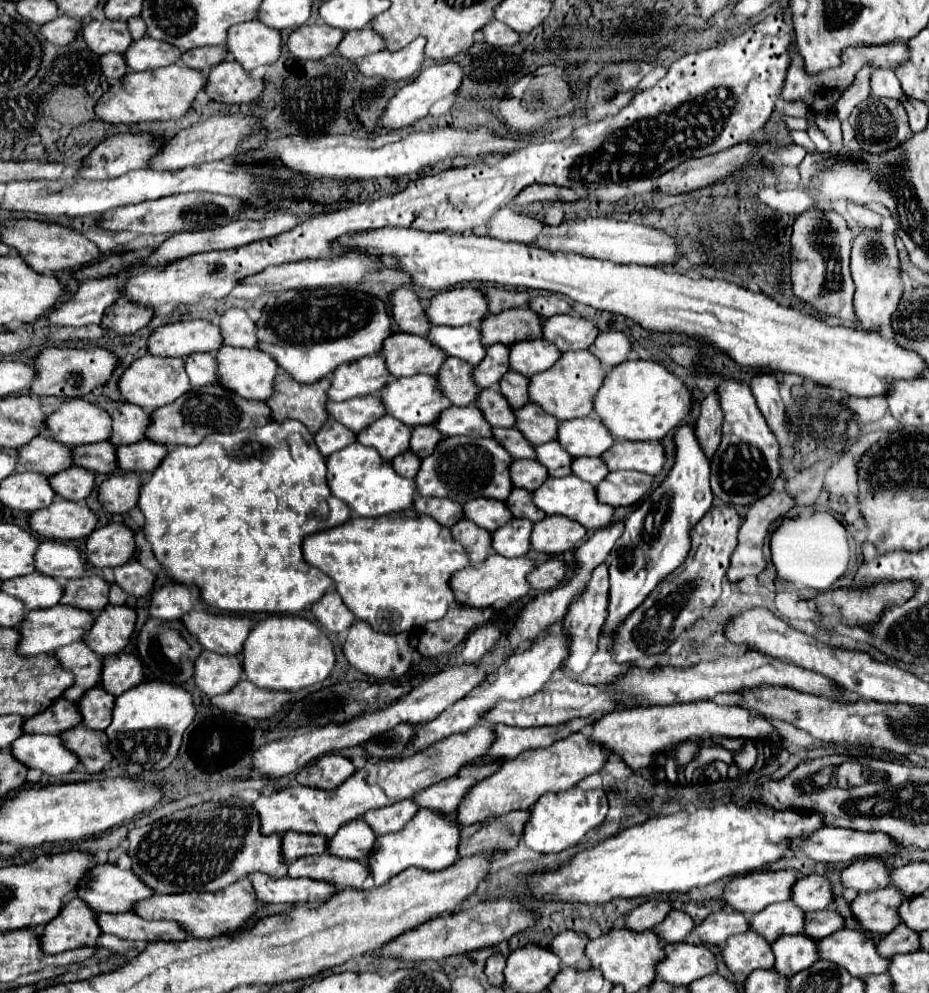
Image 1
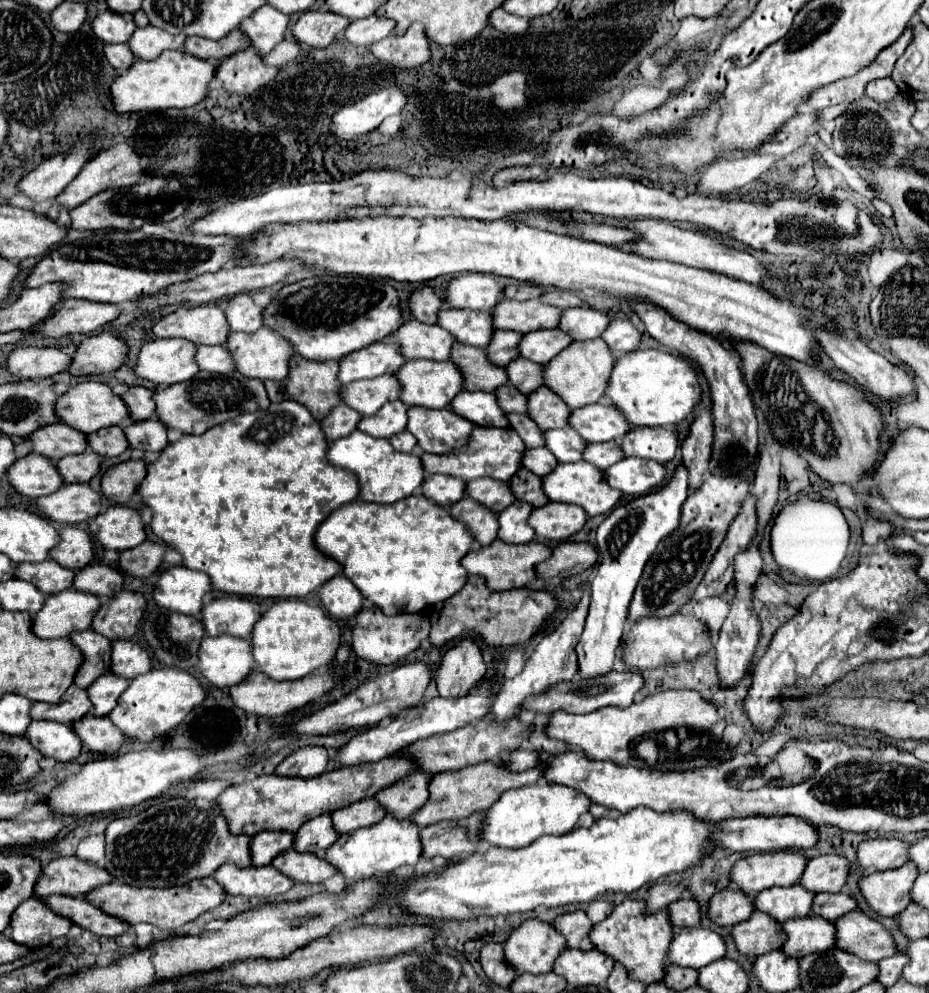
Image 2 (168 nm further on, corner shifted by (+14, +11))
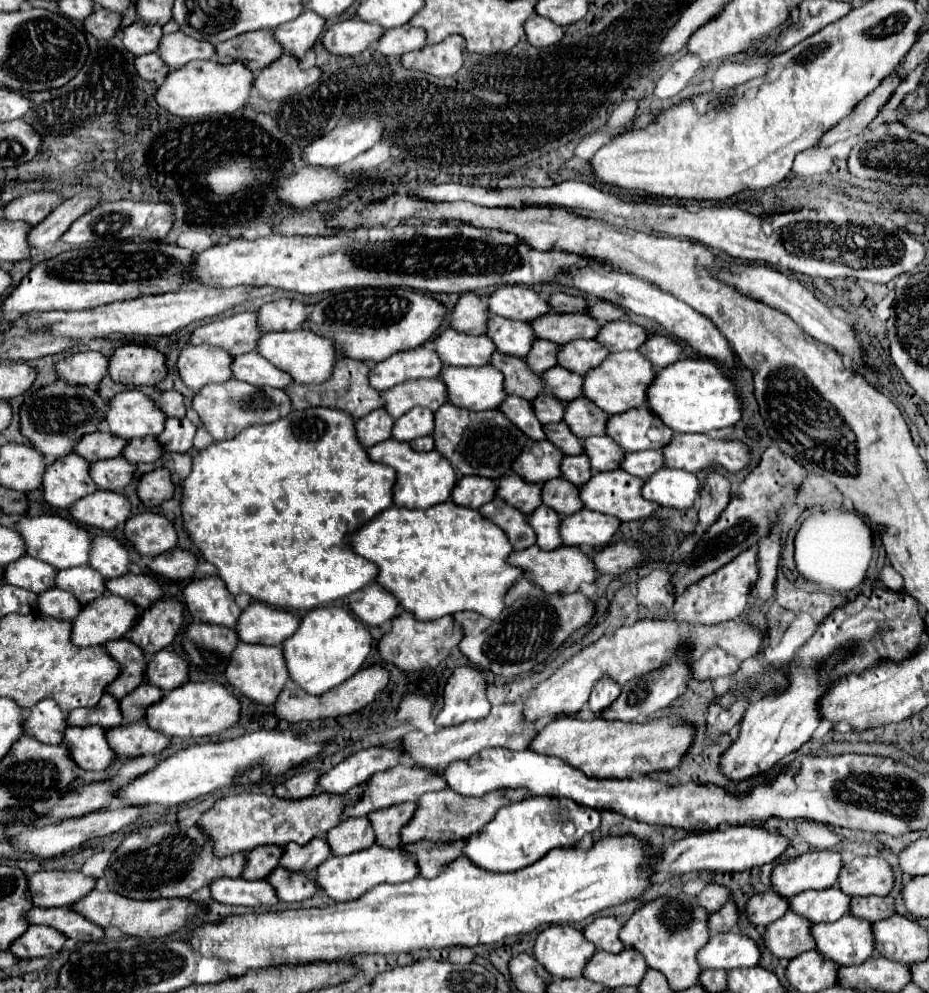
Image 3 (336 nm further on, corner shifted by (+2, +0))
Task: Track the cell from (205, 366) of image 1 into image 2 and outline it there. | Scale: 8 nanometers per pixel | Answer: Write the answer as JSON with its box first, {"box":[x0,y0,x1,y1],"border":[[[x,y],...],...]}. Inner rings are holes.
{"box":[194,346,234,372],"border":[[[198,346],[194,360],[198,364],[198,370],[206,370],[206,372],[234,370],[232,358],[228,356],[228,350],[224,346]]]}

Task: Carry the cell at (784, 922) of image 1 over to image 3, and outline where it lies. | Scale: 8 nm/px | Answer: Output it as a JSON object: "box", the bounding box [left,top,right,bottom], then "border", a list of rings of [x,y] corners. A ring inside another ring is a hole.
{"box":[790,885,852,923],"border":[[[838,885],[824,891],[804,891],[790,899],[790,909],[798,915],[806,915],[812,923],[836,921],[848,913],[852,897]]]}

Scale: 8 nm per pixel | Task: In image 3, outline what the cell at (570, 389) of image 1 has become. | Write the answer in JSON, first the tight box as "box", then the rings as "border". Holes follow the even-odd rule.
{"box":[584,351,656,415],"border":[[[620,351],[612,353],[600,367],[596,367],[596,371],[590,371],[584,377],[584,395],[598,407],[604,407],[604,411],[608,411],[610,415],[616,415],[644,405],[648,387],[654,379],[656,371],[640,351]]]}

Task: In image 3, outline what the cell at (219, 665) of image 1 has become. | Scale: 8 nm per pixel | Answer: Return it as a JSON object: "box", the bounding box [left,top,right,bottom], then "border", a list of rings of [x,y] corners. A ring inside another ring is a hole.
{"box":[226,643,290,705],"border":[[[240,643],[240,647],[236,647],[236,651],[232,653],[230,665],[226,669],[226,679],[228,679],[228,685],[232,689],[240,691],[242,695],[250,697],[252,701],[262,703],[262,705],[274,705],[284,683],[290,679],[282,647]]]}

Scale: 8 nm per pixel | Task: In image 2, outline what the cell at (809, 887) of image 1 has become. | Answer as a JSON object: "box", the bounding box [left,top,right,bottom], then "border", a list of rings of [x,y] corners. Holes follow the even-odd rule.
{"box":[800,856,848,894],"border":[[[816,856],[808,860],[804,874],[800,876],[800,886],[810,892],[832,892],[838,894],[848,876],[848,862],[842,856]]]}

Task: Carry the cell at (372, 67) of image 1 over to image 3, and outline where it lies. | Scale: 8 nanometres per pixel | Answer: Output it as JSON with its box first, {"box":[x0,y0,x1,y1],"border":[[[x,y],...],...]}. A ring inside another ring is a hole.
{"box":[402,35,464,77],"border":[[[450,35],[436,45],[426,45],[420,51],[402,55],[402,63],[408,69],[426,71],[436,77],[450,77],[462,67],[464,63],[462,53],[464,53],[464,37]]]}

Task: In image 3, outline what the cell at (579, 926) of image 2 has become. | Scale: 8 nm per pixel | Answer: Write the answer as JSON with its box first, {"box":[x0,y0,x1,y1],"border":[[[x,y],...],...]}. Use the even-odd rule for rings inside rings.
{"box":[584,917,626,953],"border":[[[598,917],[584,929],[584,935],[598,949],[620,953],[622,949],[626,949],[626,945],[618,939],[620,929],[622,929],[622,923],[616,917]]]}

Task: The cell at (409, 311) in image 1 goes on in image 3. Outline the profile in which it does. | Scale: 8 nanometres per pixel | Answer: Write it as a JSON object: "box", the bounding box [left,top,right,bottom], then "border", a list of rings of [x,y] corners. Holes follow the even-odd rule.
{"box":[452,293,490,335],"border":[[[466,293],[458,299],[454,313],[452,313],[452,329],[468,335],[484,335],[490,311],[482,297],[474,293]]]}

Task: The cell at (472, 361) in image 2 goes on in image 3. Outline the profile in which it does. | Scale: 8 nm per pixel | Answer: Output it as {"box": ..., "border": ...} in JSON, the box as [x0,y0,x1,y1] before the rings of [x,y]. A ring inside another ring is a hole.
{"box":[490,351,544,401],"border":[[[496,351],[496,355],[492,357],[490,365],[498,367],[504,373],[506,391],[510,395],[518,395],[518,397],[524,397],[524,399],[532,401],[544,391],[542,377],[536,375],[528,367],[526,359],[522,359],[522,357],[514,357],[514,355],[506,355],[506,353]]]}

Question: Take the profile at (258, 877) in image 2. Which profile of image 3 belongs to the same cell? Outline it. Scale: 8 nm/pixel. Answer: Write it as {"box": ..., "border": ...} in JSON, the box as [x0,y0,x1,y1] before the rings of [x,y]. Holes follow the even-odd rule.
{"box":[210,879,276,907],"border":[[[214,879],[210,885],[210,895],[218,903],[226,905],[248,905],[248,907],[260,907],[260,905],[276,905],[276,891],[272,891],[270,883],[266,879],[260,881],[246,881],[246,879]]]}

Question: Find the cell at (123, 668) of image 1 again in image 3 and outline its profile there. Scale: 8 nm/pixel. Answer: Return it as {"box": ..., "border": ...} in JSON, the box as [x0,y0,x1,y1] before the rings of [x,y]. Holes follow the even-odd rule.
{"box":[146,649,190,693],"border":[[[162,649],[150,657],[146,677],[148,677],[148,683],[168,693],[184,685],[188,681],[188,673],[190,673],[190,665],[182,655]]]}

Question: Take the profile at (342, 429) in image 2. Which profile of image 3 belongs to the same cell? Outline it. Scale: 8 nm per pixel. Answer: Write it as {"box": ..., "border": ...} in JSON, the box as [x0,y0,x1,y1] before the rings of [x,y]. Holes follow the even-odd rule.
{"box":[356,409,394,447],"border":[[[376,409],[376,411],[368,413],[366,417],[358,419],[358,423],[356,423],[358,439],[364,447],[372,447],[380,441],[390,439],[392,427],[394,427],[394,419],[388,415],[386,409]]]}

